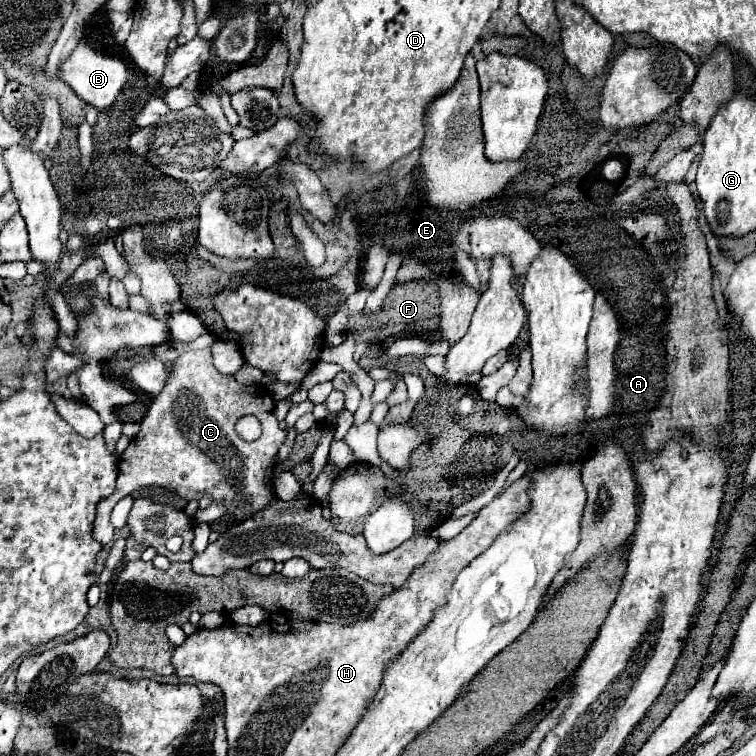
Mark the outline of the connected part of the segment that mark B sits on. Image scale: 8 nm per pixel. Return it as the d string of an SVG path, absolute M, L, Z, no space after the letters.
M79 44L71 56L61 64L61 76L63 80L75 90L75 94L85 100L87 104L91 104L97 110L103 110L107 106L111 106L117 96L121 94L121 90L127 84L127 66L113 56L103 56L101 52L95 52L93 48L89 48L87 44Z

